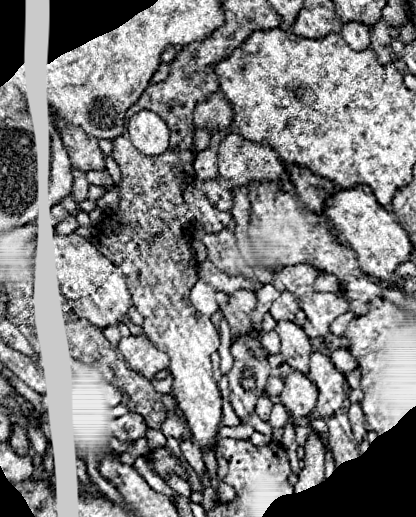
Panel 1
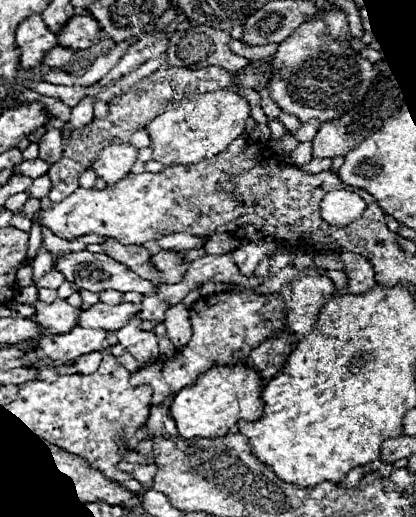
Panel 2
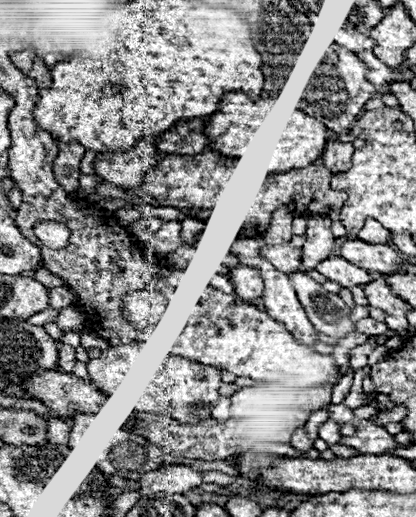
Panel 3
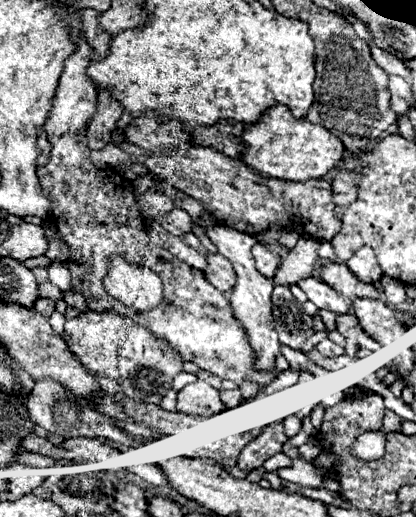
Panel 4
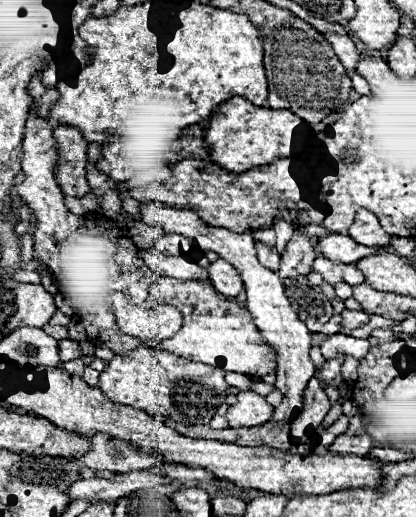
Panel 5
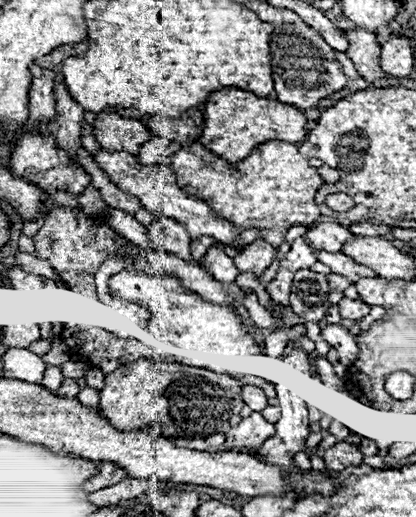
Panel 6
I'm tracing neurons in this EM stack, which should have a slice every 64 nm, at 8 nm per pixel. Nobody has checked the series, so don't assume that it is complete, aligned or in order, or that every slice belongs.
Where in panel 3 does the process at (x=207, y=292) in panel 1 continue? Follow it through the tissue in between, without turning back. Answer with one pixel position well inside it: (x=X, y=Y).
(x=219, y=282)

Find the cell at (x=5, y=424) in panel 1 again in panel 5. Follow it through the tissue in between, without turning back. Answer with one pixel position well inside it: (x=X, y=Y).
(x=194, y=506)

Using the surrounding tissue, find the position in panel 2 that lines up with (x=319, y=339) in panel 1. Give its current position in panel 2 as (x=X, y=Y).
(x=115, y=343)

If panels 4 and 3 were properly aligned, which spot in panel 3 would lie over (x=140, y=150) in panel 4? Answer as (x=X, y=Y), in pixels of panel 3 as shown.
(x=111, y=180)

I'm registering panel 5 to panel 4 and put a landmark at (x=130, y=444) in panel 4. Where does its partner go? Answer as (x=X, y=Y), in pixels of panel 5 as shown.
(x=189, y=463)

